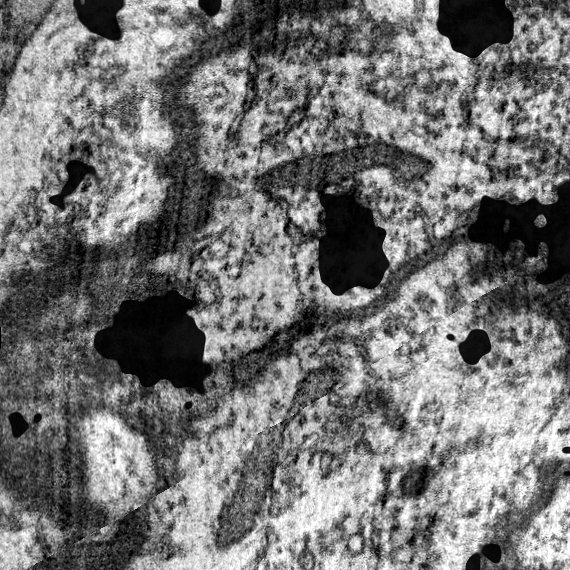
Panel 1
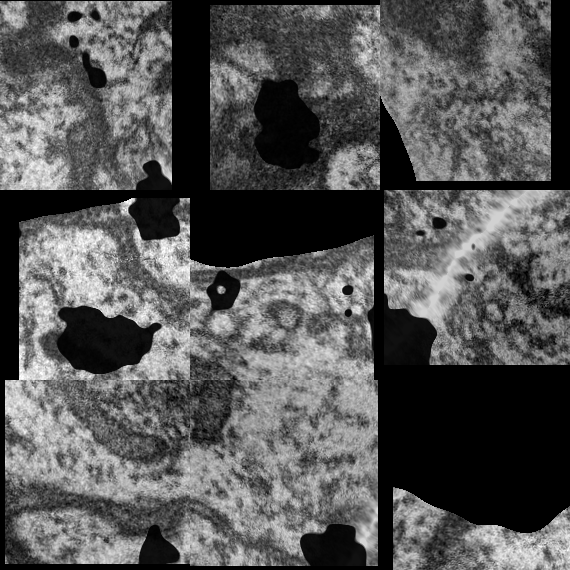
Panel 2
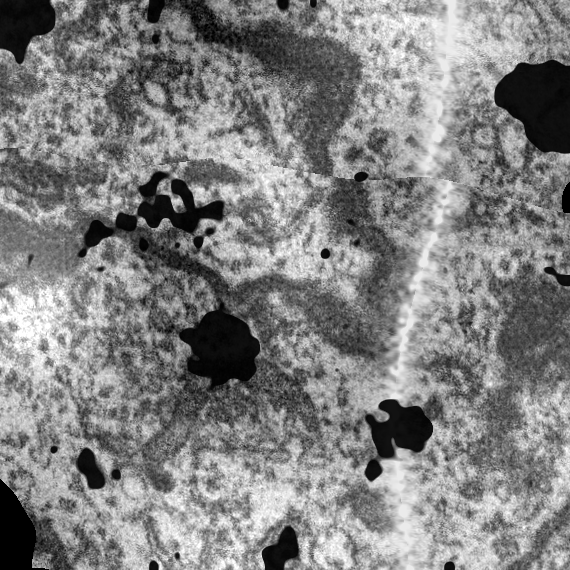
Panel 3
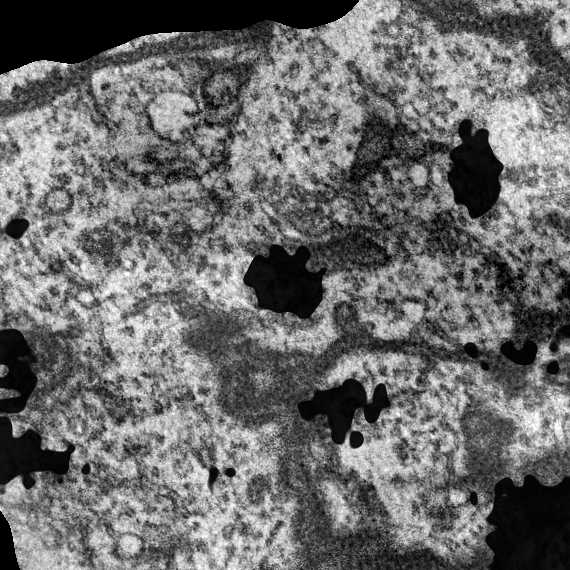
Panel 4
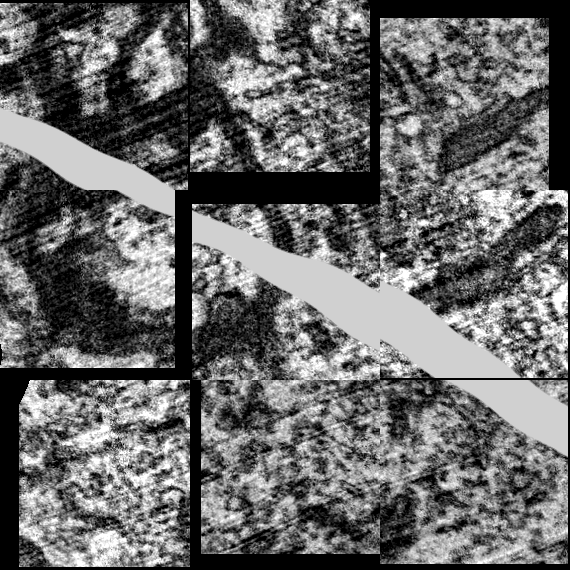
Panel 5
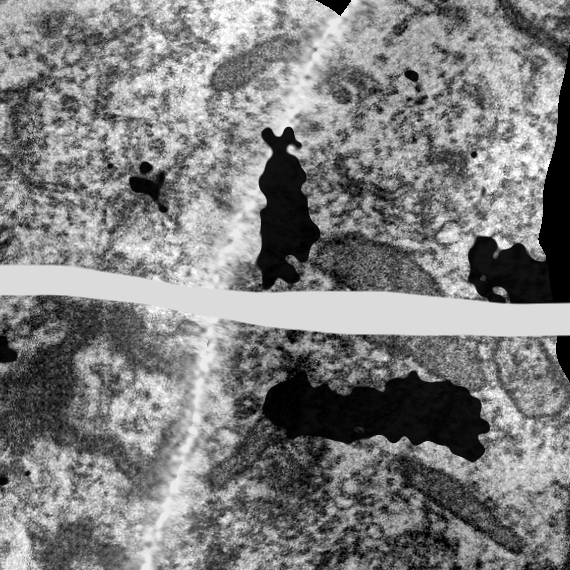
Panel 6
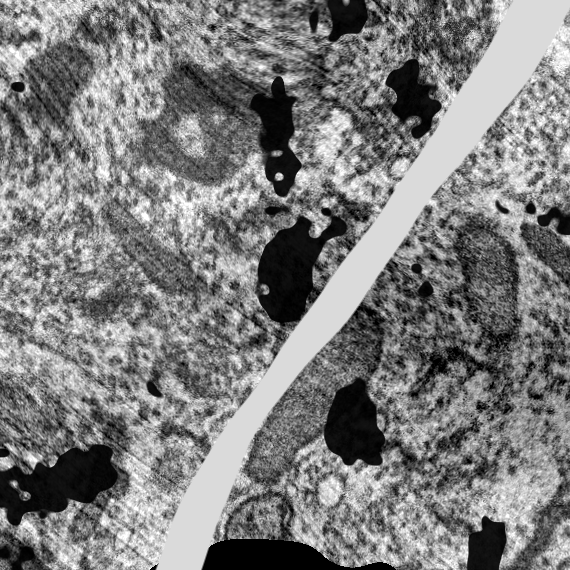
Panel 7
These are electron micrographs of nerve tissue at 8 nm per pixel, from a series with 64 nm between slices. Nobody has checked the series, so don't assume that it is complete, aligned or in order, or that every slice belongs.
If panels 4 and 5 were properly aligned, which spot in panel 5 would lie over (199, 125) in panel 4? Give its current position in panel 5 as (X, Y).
(559, 285)

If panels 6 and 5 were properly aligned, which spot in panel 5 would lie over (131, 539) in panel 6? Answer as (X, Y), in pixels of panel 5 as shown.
(201, 70)

